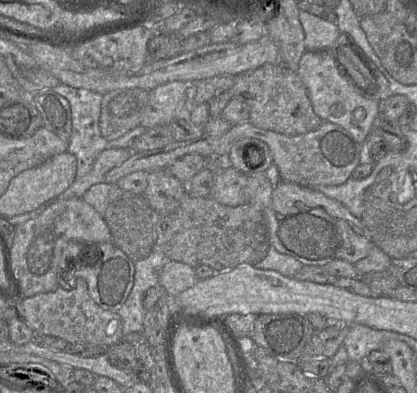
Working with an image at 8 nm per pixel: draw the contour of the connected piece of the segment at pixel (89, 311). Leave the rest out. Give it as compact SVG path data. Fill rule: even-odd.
M76 280L76 286L67 290L58 287L54 291L21 298L16 302L18 316L34 332L35 336L55 336L69 344L92 344L108 348L120 341L131 344L144 341L142 332L132 332L123 336L122 319L117 312L101 308L89 295L86 281Z

